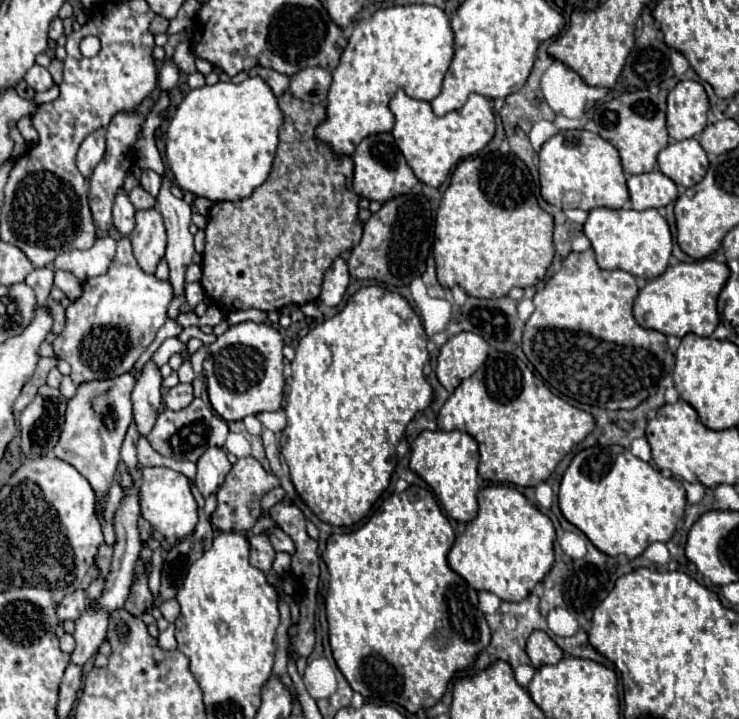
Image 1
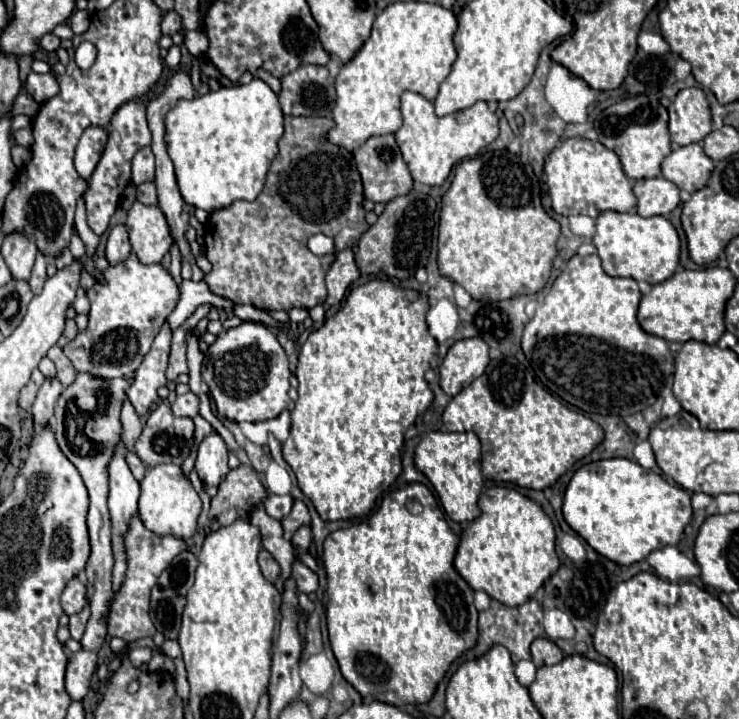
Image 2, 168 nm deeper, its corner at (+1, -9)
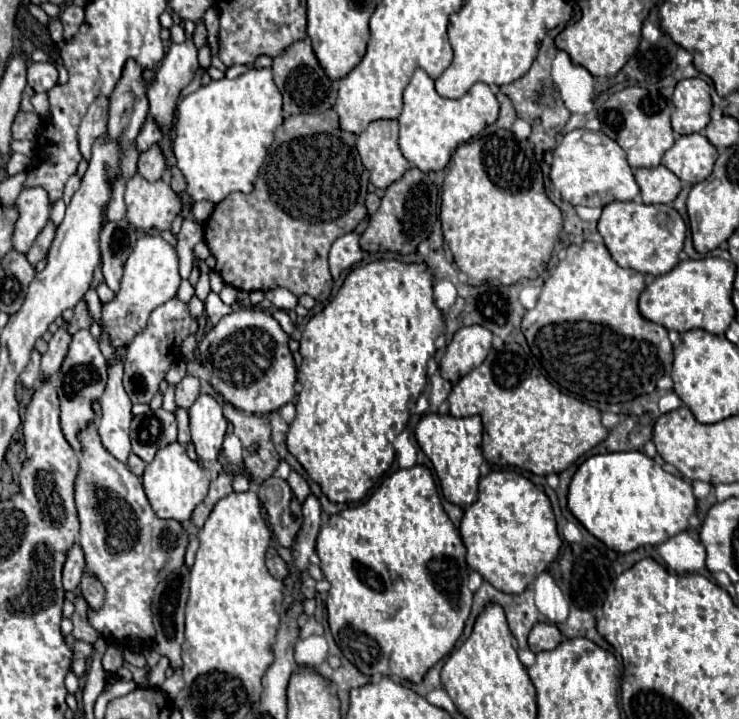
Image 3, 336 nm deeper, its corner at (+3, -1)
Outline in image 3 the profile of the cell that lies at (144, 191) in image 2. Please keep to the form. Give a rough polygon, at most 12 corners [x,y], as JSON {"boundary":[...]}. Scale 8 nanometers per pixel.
{"boundary":[[159,144],[139,156],[139,174],[155,182],[165,172]]}

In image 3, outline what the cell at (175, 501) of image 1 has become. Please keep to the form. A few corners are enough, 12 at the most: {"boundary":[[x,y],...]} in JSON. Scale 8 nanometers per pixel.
{"boundary":[[179,442],[147,464],[143,488],[159,518],[191,520],[211,470]]}

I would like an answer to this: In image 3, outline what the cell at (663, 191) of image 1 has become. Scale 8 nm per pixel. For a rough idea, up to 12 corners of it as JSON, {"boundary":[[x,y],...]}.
{"boundary":[[663,164],[637,168],[645,204],[671,204],[681,180]]}

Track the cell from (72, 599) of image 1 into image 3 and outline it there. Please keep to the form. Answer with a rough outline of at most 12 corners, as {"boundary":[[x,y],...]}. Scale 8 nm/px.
{"boundary":[[75,542],[63,566],[65,590],[75,590],[85,572],[85,556]]}

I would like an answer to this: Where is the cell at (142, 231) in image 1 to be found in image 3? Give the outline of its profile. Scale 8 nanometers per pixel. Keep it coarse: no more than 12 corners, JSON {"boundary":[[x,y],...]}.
{"boundary":[[135,174],[125,186],[127,220],[167,230],[183,208],[169,182]]}

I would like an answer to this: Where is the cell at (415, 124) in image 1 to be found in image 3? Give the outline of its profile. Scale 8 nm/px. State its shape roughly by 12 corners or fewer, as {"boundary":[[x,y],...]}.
{"boundary":[[425,70],[403,92],[401,152],[423,172],[491,126],[499,102],[477,82],[437,94]]}

